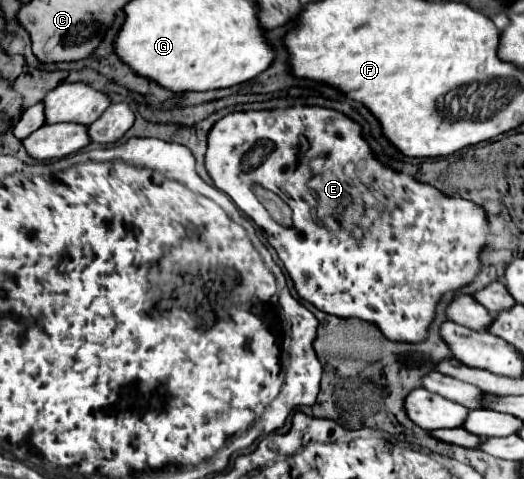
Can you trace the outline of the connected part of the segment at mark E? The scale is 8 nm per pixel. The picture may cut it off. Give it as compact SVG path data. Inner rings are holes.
M290 106L290 108L276 108L276 110L230 112L224 118L220 118L210 128L210 132L208 132L208 150L206 150L206 156L204 156L204 166L206 166L208 174L210 174L210 178L214 180L214 186L218 190L226 192L232 198L232 202L266 232L264 236L266 236L268 244L276 248L280 260L284 262L284 268L288 270L290 278L294 280L294 286L296 286L300 298L308 300L310 304L314 304L318 310L322 310L326 314L334 314L334 316L340 316L340 318L360 318L360 320L366 320L370 324L376 324L380 328L380 332L388 340L394 340L394 342L424 342L428 338L430 324L432 324L432 320L436 316L436 306L442 300L442 296L446 292L458 290L458 288L462 288L462 286L478 280L478 276L482 272L480 254L488 246L488 234L490 234L488 216L486 216L484 206L478 206L476 202L472 202L468 198L462 198L462 196L446 196L444 192L440 192L432 184L424 184L424 182L416 180L410 174L392 170L390 166L382 164L372 154L372 148L368 146L368 142L362 138L362 126L358 122L350 120L342 112L336 112L336 110L330 110L330 108L322 108L322 106ZM254 182L256 184L262 184L264 188L268 188L272 192L276 192L292 208L294 222L292 222L290 228L288 226L282 226L282 224L278 224L276 220L270 218L270 214L266 212L266 208L258 202L258 198L252 192L252 184ZM376 190L384 196L382 198L382 210L372 210L372 202L368 204L368 202L362 202L360 200L360 196L364 192L370 194L370 192L376 192ZM354 220L360 220L360 230L342 230L344 224L350 224Z

